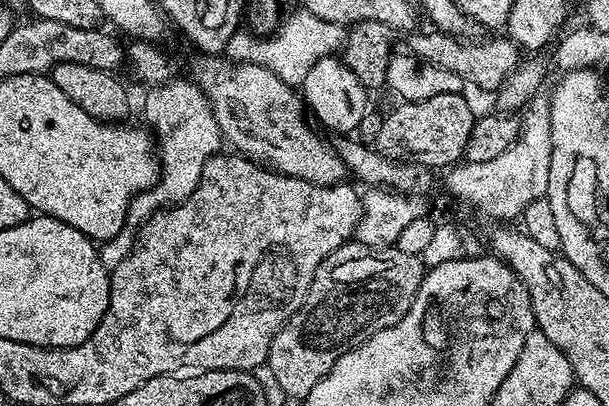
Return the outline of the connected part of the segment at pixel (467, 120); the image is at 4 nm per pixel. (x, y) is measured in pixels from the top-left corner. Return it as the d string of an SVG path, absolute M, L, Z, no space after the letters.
M441 93L441 97L429 97L416 103L400 102L400 107L383 115L381 133L374 146L384 159L393 159L397 163L416 163L418 167L428 169L447 169L458 164L465 156L477 120L465 96L463 93Z

